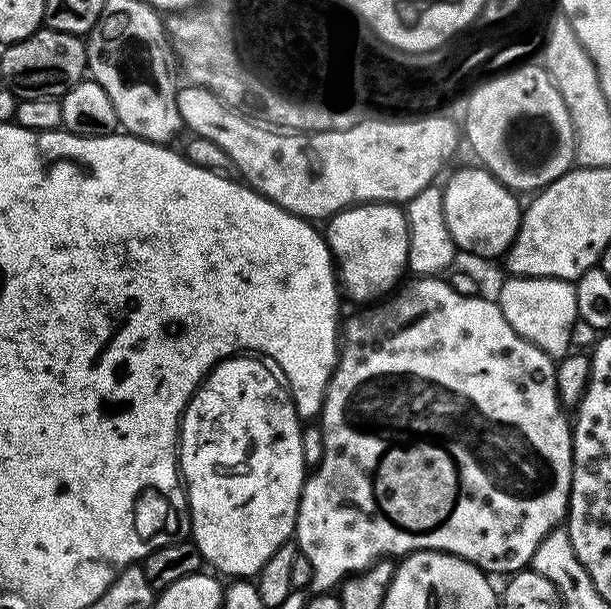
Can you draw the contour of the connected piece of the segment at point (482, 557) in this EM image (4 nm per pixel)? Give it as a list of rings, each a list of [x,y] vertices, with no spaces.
[[[420,275],[412,280],[416,281],[401,284],[391,295],[361,308],[364,309],[361,313],[354,314],[349,321],[347,318],[342,325],[336,368],[328,380],[324,405],[318,414],[324,450],[319,465],[307,474],[300,492],[294,534],[298,553],[310,559],[311,588],[317,593],[335,590],[352,574],[361,573],[377,561],[403,559],[423,549],[453,553],[489,575],[513,575],[531,566],[534,551],[538,551],[542,539],[568,516],[572,490],[572,426],[569,414],[568,417],[564,414],[566,409],[556,386],[557,362],[546,351],[518,335],[514,327],[506,323],[506,315],[502,315],[495,300],[487,301],[482,295],[459,294],[447,280],[436,275]]]

